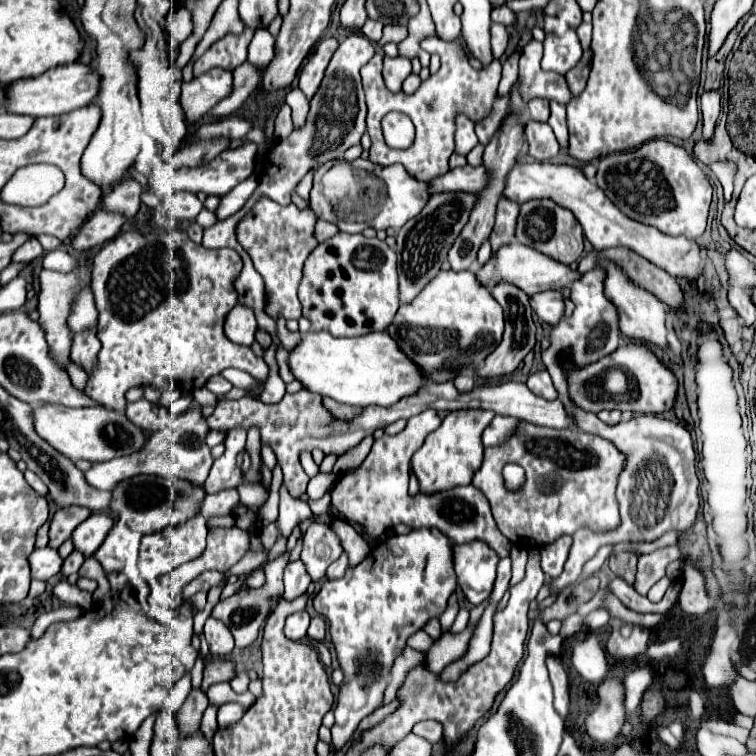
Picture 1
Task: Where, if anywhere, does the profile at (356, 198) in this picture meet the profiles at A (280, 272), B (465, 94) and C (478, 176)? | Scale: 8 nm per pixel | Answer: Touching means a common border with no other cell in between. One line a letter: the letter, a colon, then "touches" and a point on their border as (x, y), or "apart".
A: touches (313, 211)
B: touches (403, 166)
C: touches (427, 189)

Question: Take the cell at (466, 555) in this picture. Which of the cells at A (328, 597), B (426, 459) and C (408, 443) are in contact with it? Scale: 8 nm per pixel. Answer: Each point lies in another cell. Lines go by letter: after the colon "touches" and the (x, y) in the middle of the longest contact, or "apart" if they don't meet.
A: touches (454, 566)
B: apart
C: touches (483, 542)

